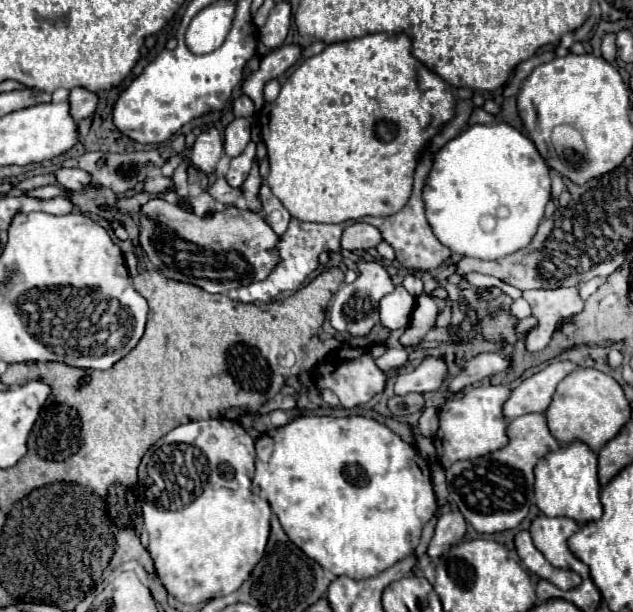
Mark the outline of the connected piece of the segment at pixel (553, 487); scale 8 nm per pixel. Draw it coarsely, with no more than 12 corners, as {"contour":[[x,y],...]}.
{"contour":[[571,441],[535,465],[535,501],[579,523],[603,515],[597,455]]}

